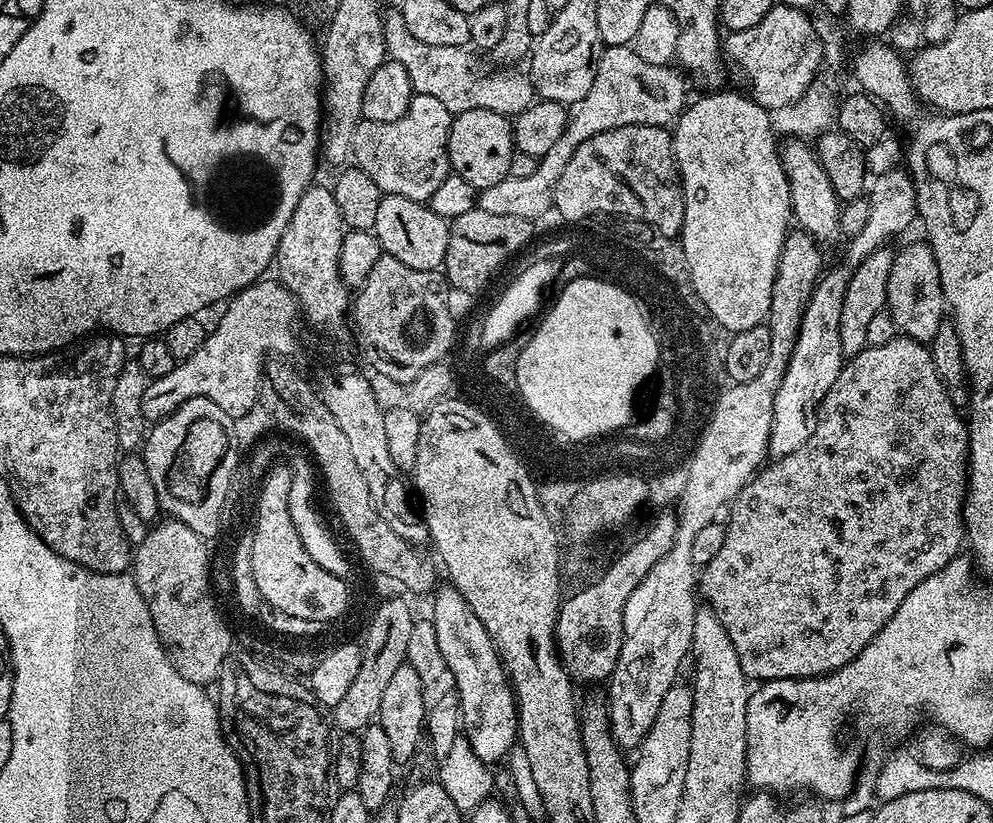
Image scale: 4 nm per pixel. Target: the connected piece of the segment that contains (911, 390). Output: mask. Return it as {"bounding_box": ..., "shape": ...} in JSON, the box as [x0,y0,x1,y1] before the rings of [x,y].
{"bounding_box":[698,334,968,681],"shape":[[[897,334],[882,346],[863,348],[857,356],[851,357],[841,368],[834,386],[820,403],[816,415],[814,434],[806,438],[798,450],[771,461],[772,465],[761,467],[748,484],[732,501],[727,509],[726,542],[722,550],[706,565],[698,576],[698,592],[706,599],[707,607],[718,614],[734,650],[738,650],[738,662],[748,675],[749,681],[794,680],[802,676],[824,676],[838,670],[852,661],[890,622],[894,610],[902,606],[902,598],[918,586],[930,574],[946,567],[955,556],[961,555],[966,544],[964,527],[964,506],[966,503],[966,461],[968,458],[968,430],[963,415],[956,413],[956,404],[936,369],[933,349],[926,344],[911,340],[909,336]]]}

